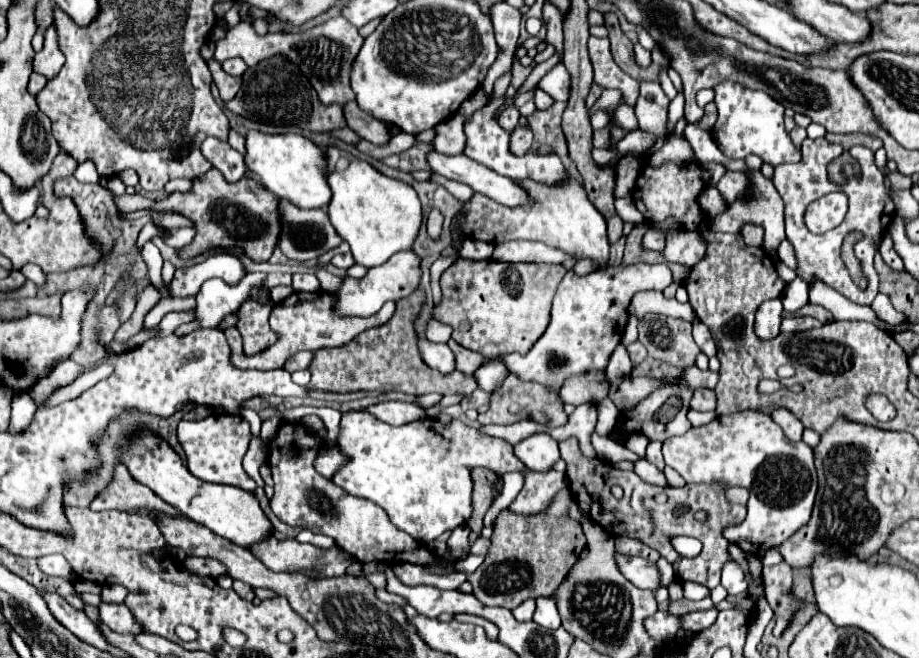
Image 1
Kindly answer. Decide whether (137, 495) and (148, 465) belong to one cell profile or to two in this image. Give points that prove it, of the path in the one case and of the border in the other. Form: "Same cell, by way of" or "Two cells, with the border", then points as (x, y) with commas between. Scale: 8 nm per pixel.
Two cells, with the border (121, 464), (127, 467), (129, 474), (139, 484), (151, 489), (152, 493), (155, 493), (156, 497), (161, 498), (164, 502)

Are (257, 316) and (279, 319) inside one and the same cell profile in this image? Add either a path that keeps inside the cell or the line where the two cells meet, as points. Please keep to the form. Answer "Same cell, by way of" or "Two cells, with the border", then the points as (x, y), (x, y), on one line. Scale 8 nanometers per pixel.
Two cells, with the border (252, 356), (272, 346), (278, 338), (278, 334), (270, 328), (269, 324), (272, 305)

